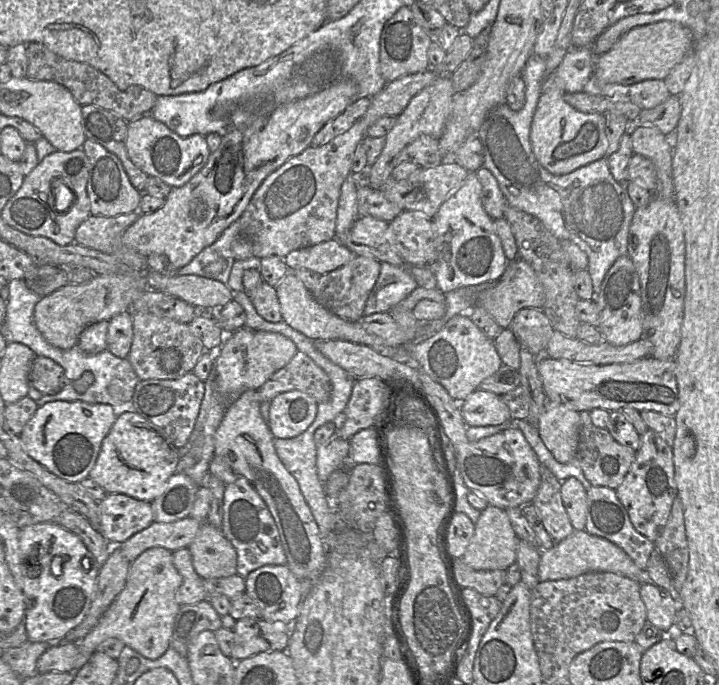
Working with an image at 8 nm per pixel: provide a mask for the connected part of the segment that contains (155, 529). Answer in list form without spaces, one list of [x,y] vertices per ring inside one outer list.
[[[190,516],[169,523],[154,521],[118,546],[130,563],[149,548],[162,547],[174,552],[190,545],[203,522]]]

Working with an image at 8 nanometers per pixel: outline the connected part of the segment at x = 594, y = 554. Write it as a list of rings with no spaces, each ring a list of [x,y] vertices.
[[[585,530],[574,531],[552,548],[540,550],[538,566],[540,582],[569,579],[590,572],[611,572],[632,579],[639,584],[649,581],[646,569],[637,567],[620,547],[604,538],[593,536]]]

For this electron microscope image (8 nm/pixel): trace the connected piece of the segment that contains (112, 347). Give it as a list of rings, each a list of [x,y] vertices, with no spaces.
[[[122,312],[109,320],[107,348],[119,358],[127,358],[133,340],[133,317],[130,312]]]

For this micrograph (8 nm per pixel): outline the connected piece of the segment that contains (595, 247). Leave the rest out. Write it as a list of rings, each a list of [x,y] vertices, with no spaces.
[[[534,53],[531,54],[522,70],[522,78],[525,82],[525,103],[523,107],[514,111],[506,103],[495,106],[486,114],[477,131],[484,151],[483,166],[498,181],[508,205],[537,217],[557,239],[569,240],[587,254],[587,270],[592,280],[593,290],[594,292],[599,291],[599,282],[601,285],[615,260],[628,252],[629,227],[636,206],[626,190],[626,184],[617,182],[612,176],[607,157],[563,175],[554,175],[539,164],[531,147],[530,127],[546,79],[546,58]]]

